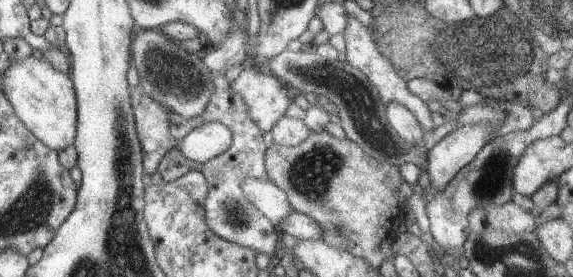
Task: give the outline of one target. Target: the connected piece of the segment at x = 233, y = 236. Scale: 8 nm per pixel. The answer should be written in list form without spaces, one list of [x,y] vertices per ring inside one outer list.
[[[213,72],[213,80],[216,89],[207,110],[202,115],[194,119],[186,119],[184,116],[173,112],[171,115],[172,137],[176,140],[184,139],[197,127],[211,121],[219,121],[232,130],[231,148],[221,156],[206,163],[189,160],[186,155],[176,148],[166,154],[166,157],[159,165],[158,172],[162,176],[163,182],[166,183],[180,179],[191,171],[202,172],[207,177],[209,185],[209,196],[204,202],[207,210],[208,227],[217,236],[233,244],[272,257],[276,242],[278,242],[278,238],[276,238],[278,234],[276,234],[271,222],[249,202],[248,197],[241,188],[241,183],[249,177],[254,179],[268,178],[264,157],[266,146],[262,142],[262,132],[260,132],[259,126],[251,120],[245,101],[242,101],[238,93],[232,91],[231,84],[226,80],[226,76]]]

